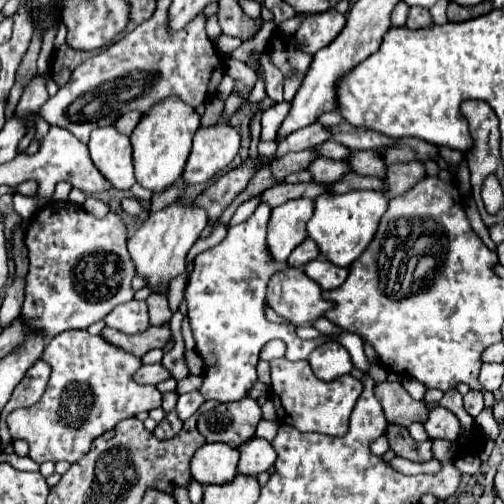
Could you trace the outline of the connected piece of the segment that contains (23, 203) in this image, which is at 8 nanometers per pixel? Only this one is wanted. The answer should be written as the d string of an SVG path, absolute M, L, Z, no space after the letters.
M20 194L14 195L13 205L15 211L23 220L32 218L33 213L37 209L37 203L32 197Z

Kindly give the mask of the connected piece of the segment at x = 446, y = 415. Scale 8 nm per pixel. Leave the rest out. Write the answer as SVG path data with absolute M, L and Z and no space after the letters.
M436 407L430 411L426 423L424 423L430 439L450 439L456 441L458 433L460 433L460 421L458 417L444 409L444 407Z

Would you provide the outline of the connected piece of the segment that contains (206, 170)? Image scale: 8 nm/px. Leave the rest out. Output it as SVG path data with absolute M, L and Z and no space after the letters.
M230 125L200 127L194 135L194 145L186 161L182 181L186 185L206 183L216 173L226 169L240 149L240 133Z

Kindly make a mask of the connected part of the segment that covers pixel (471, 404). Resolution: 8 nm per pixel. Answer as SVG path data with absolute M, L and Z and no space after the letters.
M470 391L468 395L464 395L464 408L473 418L476 418L484 409L482 395L478 395L478 391Z

